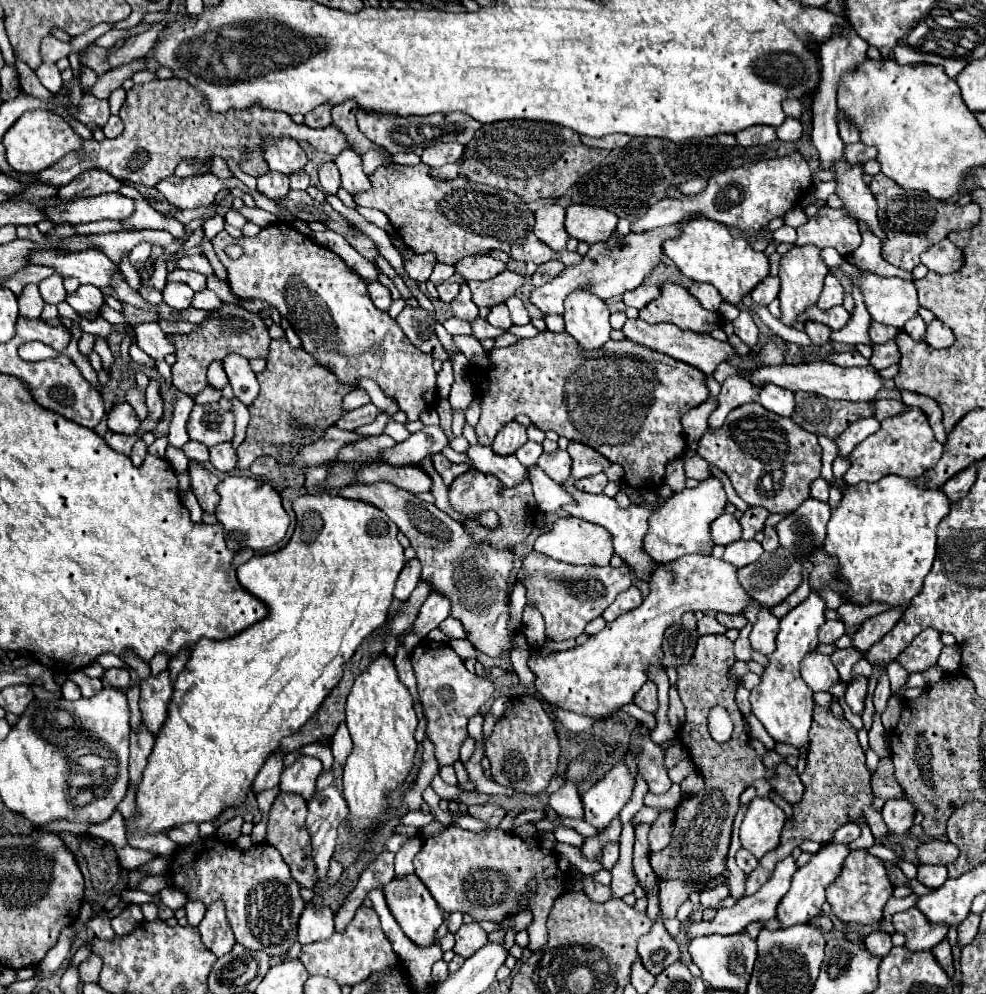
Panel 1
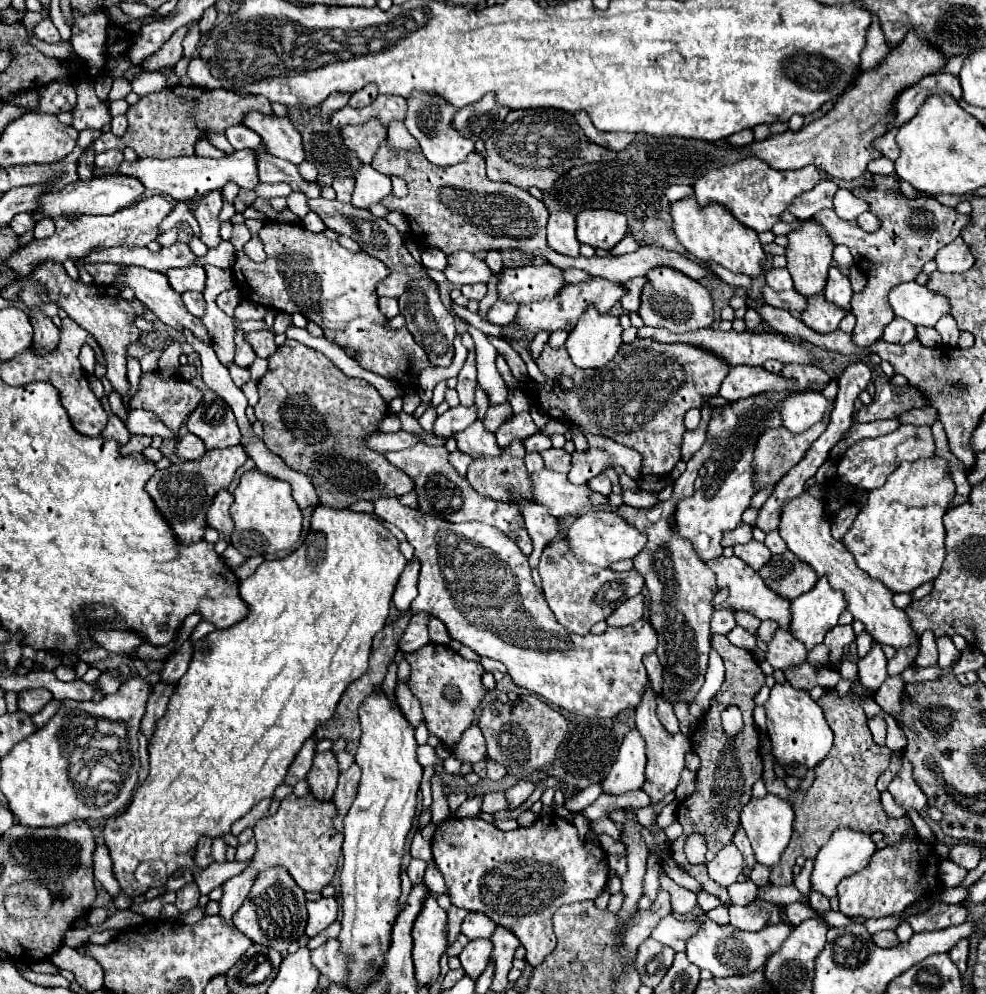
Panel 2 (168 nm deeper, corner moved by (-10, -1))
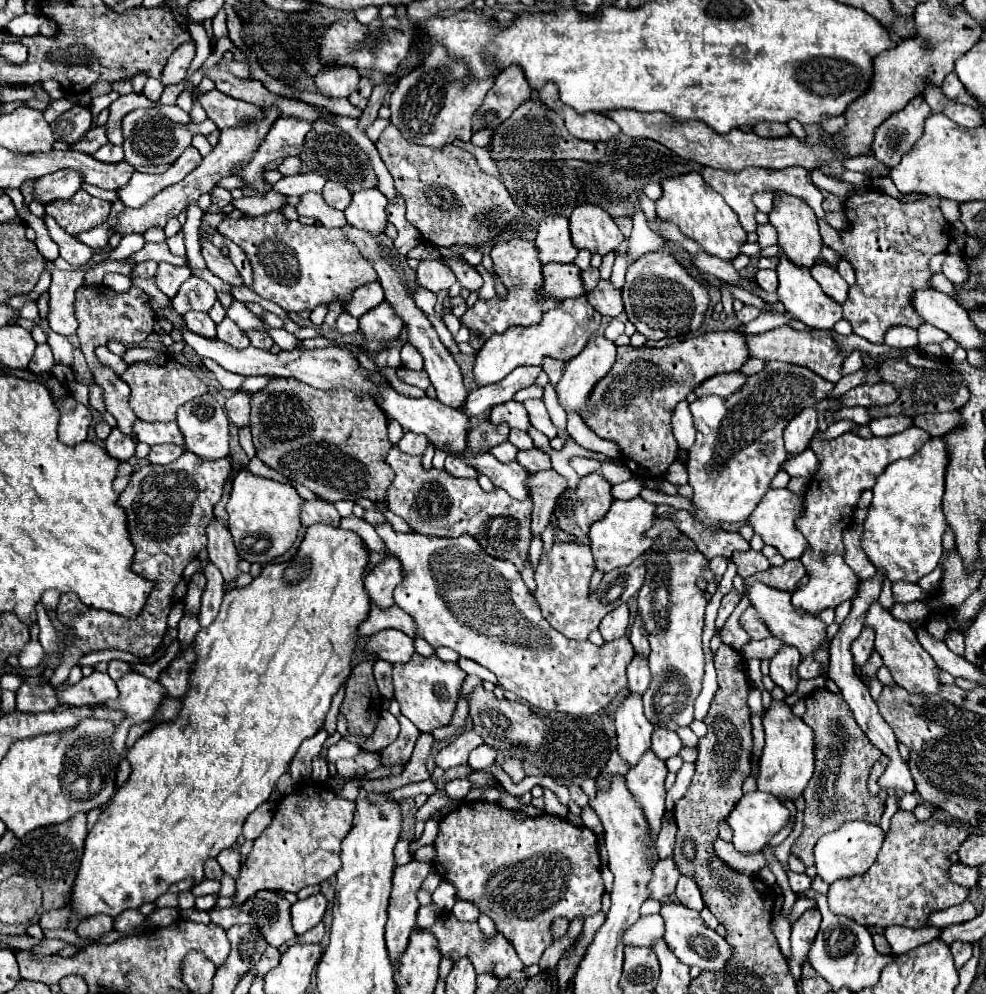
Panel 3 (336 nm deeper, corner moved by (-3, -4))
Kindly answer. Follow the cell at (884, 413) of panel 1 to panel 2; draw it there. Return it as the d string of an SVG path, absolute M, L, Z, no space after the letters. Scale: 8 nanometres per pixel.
M931 407L909 409L909 411L901 413L899 421L901 423L913 423L913 425L933 425L937 421L937 411Z

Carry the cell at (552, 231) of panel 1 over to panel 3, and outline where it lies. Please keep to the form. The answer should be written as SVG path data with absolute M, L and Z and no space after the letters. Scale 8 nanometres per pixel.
M548 216L538 224L538 236L534 240L538 248L538 260L542 264L560 262L570 264L578 256L578 248L574 248L568 230L568 218L564 216Z

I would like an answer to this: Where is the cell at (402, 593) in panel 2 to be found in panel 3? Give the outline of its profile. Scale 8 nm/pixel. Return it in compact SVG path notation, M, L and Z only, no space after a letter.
M388 556L382 564L378 564L366 578L364 586L370 594L370 598L380 606L380 608L390 608L394 604L392 592L394 588L402 582L402 570L400 570L400 560Z

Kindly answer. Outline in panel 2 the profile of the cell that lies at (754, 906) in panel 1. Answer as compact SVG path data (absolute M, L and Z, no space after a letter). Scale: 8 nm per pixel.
M667 915L665 921L655 927L651 937L669 945L675 951L685 951L685 941L689 941L693 933L697 933L695 919L677 919L675 915Z

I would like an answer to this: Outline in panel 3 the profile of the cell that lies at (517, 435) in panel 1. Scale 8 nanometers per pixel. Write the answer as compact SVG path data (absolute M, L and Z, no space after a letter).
M508 400L506 404L496 404L490 410L490 422L492 424L508 424L510 428L520 428L520 430L528 430L530 422L528 422L528 412L524 408L522 402L516 400Z

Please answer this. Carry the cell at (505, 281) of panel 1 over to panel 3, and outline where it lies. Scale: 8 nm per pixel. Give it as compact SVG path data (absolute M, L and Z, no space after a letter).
M546 264L544 272L544 294L556 298L576 298L586 294L582 284L582 270L576 264Z

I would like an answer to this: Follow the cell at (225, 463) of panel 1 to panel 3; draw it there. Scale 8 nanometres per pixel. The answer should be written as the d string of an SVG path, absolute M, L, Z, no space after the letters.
M186 450L170 464L146 464L130 476L128 486L118 496L118 506L126 512L130 540L136 548L136 556L130 568L146 580L152 580L154 588L138 618L126 618L108 610L94 610L90 606L82 606L78 596L62 594L56 616L64 626L70 628L70 632L64 634L68 650L62 654L60 664L50 678L52 686L66 682L70 670L82 656L90 652L114 648L130 652L138 658L148 658L162 646L162 636L168 628L168 612L174 602L174 588L182 580L182 570L198 556L202 548L206 548L206 526L214 518L212 508L222 498L224 482L230 470L232 468L228 458L204 462Z

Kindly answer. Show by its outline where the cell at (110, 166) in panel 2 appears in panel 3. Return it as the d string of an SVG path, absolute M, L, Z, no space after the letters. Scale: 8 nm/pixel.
M104 144L102 148L98 148L94 154L92 154L96 160L100 162L122 162L124 160L124 152L122 152L122 146L114 146L114 144Z

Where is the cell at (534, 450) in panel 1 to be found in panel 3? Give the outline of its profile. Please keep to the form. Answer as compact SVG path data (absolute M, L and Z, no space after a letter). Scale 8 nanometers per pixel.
M512 428L508 440L510 440L518 450L530 450L530 448L534 446L534 442L532 442L532 438L528 436L526 430L516 430L516 428Z

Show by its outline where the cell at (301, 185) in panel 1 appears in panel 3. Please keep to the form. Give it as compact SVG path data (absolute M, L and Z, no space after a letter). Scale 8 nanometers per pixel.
M286 158L286 160L282 160L282 164L278 166L278 172L282 176L300 174L300 158Z

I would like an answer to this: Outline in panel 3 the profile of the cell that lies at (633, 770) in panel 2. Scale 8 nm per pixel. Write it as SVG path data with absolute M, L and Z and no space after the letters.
M628 692L626 700L616 710L616 734L618 752L634 766L640 756L650 748L650 736L654 726L644 716L642 694Z

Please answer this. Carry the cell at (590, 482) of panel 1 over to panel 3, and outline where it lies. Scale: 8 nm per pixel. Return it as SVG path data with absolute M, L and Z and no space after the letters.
M598 472L582 476L574 490L568 488L558 498L554 506L556 526L576 538L588 536L590 524L602 519L610 510L614 500L611 490L610 482Z

